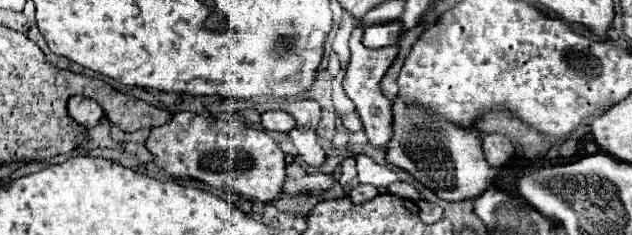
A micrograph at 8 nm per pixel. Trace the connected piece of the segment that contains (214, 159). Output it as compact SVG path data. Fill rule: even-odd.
M179 112L171 122L153 128L145 146L155 156L155 164L171 176L191 176L225 192L235 192L245 200L271 202L281 196L285 154L263 130L249 128L235 120L215 120L193 112Z

